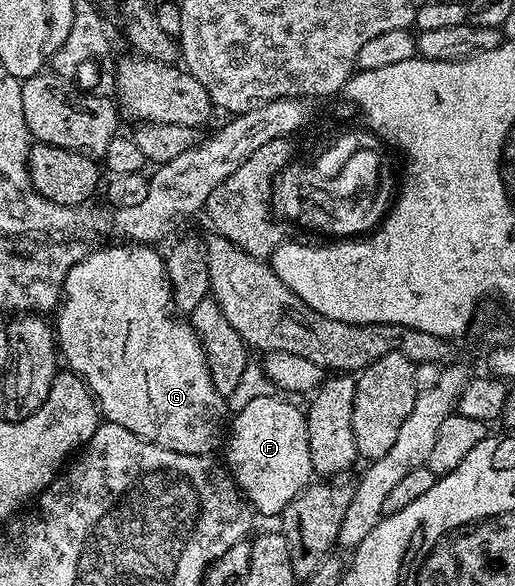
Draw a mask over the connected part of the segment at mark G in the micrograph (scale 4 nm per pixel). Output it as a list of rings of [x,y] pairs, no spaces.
[[[120,243],[124,245],[112,245],[109,249],[92,249],[77,265],[70,267],[70,271],[64,280],[64,292],[55,314],[54,332],[58,342],[59,352],[68,360],[67,368],[71,372],[78,374],[88,384],[92,398],[96,401],[97,410],[104,421],[118,423],[118,427],[126,427],[134,435],[138,435],[144,441],[158,443],[164,449],[169,449],[175,453],[185,453],[186,455],[215,454],[215,449],[221,448],[226,437],[226,398],[216,390],[214,383],[210,379],[210,371],[206,363],[204,348],[200,342],[200,336],[192,330],[191,324],[183,316],[174,312],[172,303],[172,288],[168,282],[168,266],[159,248],[148,243]]]

